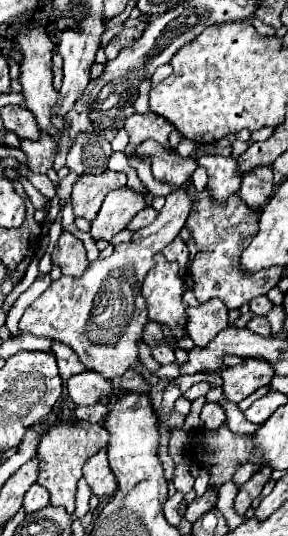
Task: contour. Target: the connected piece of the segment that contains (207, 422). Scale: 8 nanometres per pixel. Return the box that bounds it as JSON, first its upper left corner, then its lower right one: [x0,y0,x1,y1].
[201,402,225,430]

